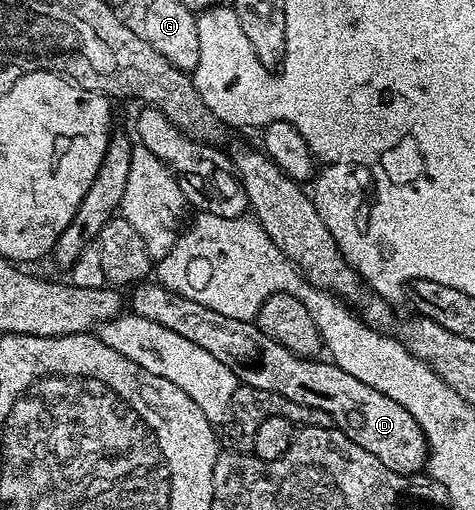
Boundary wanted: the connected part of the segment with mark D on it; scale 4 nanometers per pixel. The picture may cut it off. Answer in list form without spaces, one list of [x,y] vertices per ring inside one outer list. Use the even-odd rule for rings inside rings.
[[[153,280],[135,284],[129,293],[128,309],[133,316],[143,317],[159,330],[167,329],[170,332],[167,334],[200,346],[208,355],[220,359],[228,371],[238,376],[241,384],[260,387],[260,391],[276,391],[276,395],[284,395],[284,399],[292,399],[292,403],[300,403],[316,411],[328,411],[337,429],[348,435],[352,443],[360,443],[364,451],[372,451],[384,467],[402,473],[402,465],[421,466],[425,462],[428,456],[426,437],[416,419],[412,419],[412,415],[408,415],[396,399],[380,395],[380,391],[368,387],[368,383],[360,383],[360,379],[348,375],[348,371],[339,365],[326,359],[297,357],[288,351],[288,347],[280,347],[276,339],[268,339],[254,321],[220,315],[220,311],[212,311],[179,293],[173,293]]]

